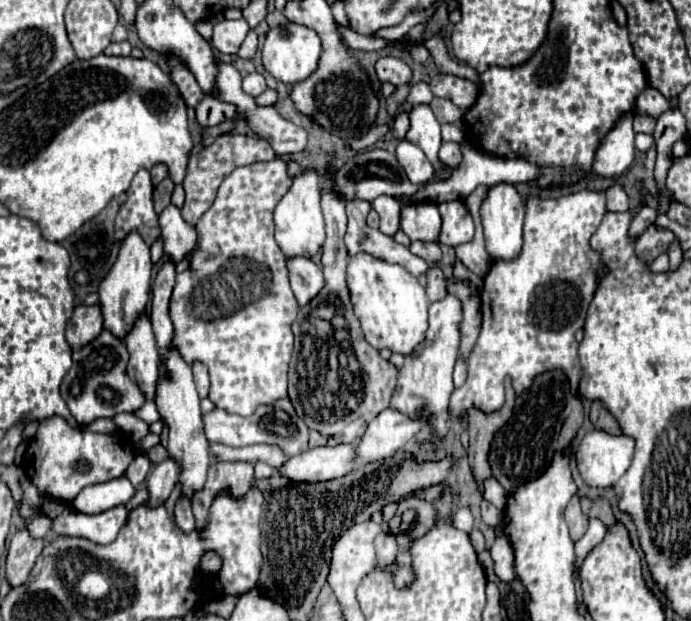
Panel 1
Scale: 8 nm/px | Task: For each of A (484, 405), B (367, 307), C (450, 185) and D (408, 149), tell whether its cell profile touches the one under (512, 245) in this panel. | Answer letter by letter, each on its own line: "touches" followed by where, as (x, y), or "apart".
A: touches (522, 238)
B: apart
C: touches (503, 182)
D: apart

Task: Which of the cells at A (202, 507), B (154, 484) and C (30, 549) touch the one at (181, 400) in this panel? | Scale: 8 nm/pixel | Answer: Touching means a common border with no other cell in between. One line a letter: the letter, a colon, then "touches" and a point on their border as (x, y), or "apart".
A: touches (205, 481)
B: touches (178, 467)
C: apart

